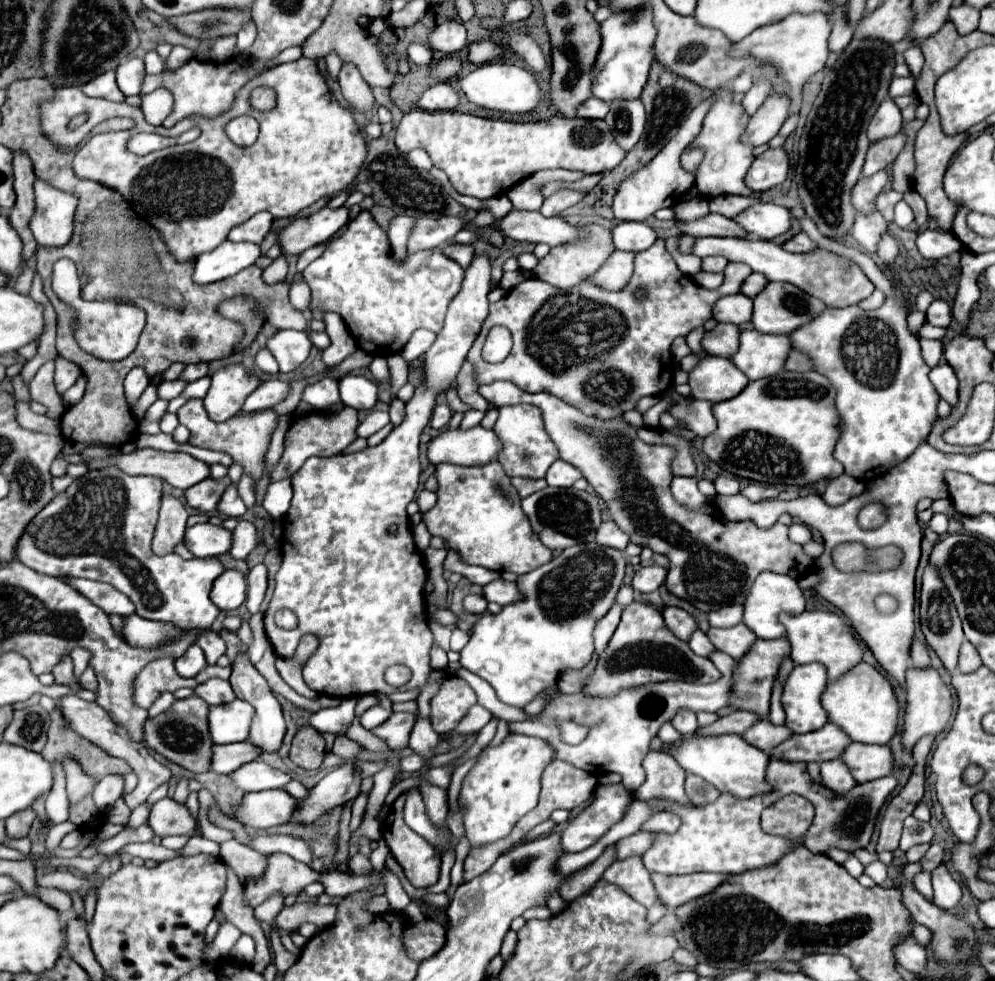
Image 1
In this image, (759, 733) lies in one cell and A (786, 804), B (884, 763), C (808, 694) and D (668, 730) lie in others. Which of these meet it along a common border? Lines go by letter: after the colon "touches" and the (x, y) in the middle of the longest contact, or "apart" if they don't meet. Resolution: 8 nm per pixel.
A: apart
B: apart
C: touches (789, 728)
D: apart

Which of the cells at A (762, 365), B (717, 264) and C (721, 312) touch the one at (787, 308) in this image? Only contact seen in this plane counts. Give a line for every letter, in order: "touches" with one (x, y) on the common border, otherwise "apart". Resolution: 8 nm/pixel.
A: touches (770, 333)
B: apart
C: touches (752, 309)

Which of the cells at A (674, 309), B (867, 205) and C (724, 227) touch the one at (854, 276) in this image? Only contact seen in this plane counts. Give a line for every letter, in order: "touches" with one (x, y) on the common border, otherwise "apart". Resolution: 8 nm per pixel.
A: touches (743, 263)
B: apart
C: touches (723, 236)

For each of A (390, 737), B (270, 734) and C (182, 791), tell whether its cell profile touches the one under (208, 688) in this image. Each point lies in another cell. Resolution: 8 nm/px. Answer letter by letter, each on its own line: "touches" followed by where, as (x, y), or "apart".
A: apart
B: touches (232, 688)
C: apart

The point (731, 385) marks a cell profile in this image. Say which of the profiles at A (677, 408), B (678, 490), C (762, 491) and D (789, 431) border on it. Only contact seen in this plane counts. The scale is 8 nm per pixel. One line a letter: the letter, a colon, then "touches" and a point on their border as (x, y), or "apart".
A: touches (703, 399)
B: apart
C: apart
D: touches (734, 395)

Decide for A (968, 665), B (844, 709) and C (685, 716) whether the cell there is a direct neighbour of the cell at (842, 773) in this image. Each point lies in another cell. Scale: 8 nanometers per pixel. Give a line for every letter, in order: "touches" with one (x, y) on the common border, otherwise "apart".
A: apart
B: apart
C: apart

